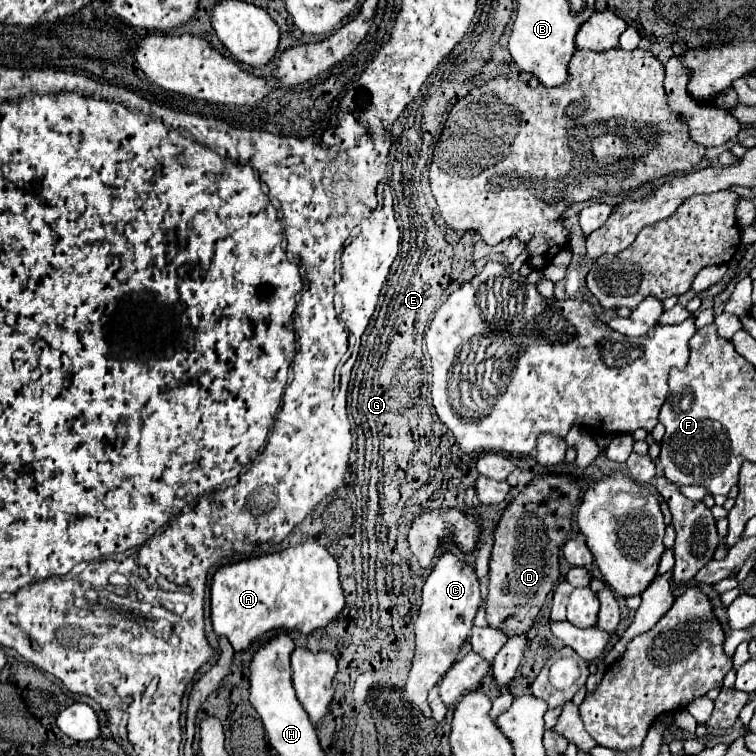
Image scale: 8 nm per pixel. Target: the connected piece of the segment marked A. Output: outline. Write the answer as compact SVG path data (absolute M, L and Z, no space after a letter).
M303 542L299 546L287 548L277 554L259 556L231 566L223 566L215 572L211 584L213 630L219 636L229 638L235 652L245 652L257 638L261 638L271 630L289 630L289 632L301 632L309 636L315 630L333 624L343 612L343 608L345 608L345 592L339 580L339 566L323 546L311 542Z

